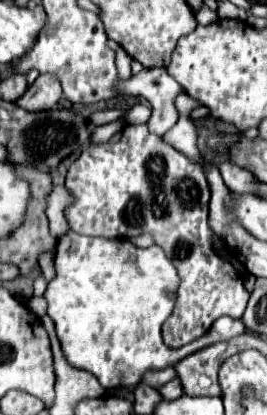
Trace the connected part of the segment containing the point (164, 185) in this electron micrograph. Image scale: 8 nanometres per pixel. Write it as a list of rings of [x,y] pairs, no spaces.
[[[126,125],[108,143],[90,145],[84,149],[82,157],[70,167],[66,175],[66,187],[76,197],[76,203],[68,207],[68,221],[72,231],[108,239],[130,239],[148,233],[176,267],[180,277],[178,297],[172,315],[162,325],[162,337],[168,347],[182,347],[190,341],[196,341],[222,315],[230,315],[234,319],[242,317],[250,293],[244,289],[240,273],[212,249],[214,233],[208,227],[210,185],[206,181],[204,169],[198,163],[190,161],[186,155],[164,143],[158,135],[152,135],[146,125]]]

